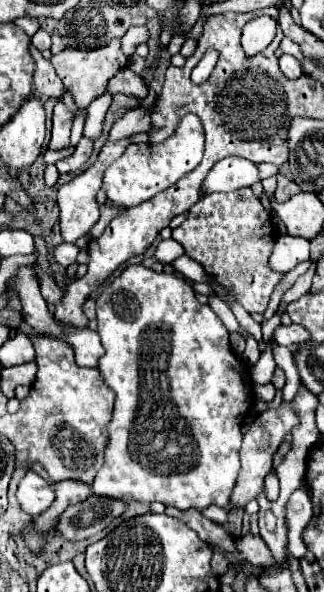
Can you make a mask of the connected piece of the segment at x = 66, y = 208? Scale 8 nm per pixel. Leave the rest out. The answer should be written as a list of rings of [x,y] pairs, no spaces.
[[[119,140],[119,142],[107,142],[101,152],[99,152],[99,158],[79,176],[75,176],[71,182],[63,184],[59,188],[59,194],[57,194],[57,204],[59,204],[59,210],[61,210],[61,218],[59,218],[59,226],[61,226],[61,238],[63,242],[67,244],[75,244],[81,236],[85,236],[91,226],[99,220],[99,202],[97,202],[97,190],[101,188],[101,182],[103,182],[103,172],[105,168],[117,160],[121,154],[123,154],[123,148],[127,148],[129,140]]]

